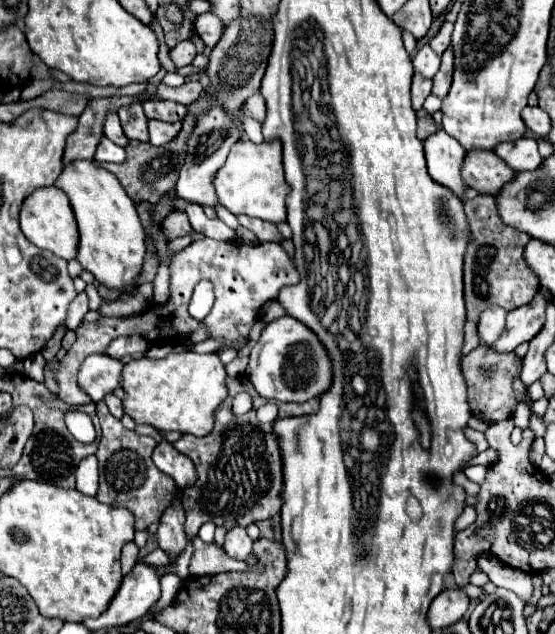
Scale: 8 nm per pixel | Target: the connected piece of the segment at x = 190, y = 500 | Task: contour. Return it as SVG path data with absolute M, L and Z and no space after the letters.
M228 407L228 421L226 423L218 421L216 427L212 429L212 435L206 435L202 439L196 439L194 435L182 435L174 443L174 447L176 447L176 451L180 451L186 457L190 457L194 461L194 465L196 465L196 471L198 471L196 485L190 487L190 489L184 489L184 493L180 497L184 513L186 513L186 535L190 539L198 535L200 525L206 523L206 521L212 521L212 523L222 525L226 529L232 529L236 525L248 527L250 523L270 519L280 511L280 507L282 507L280 491L284 487L280 445L276 443L274 425L262 425L256 419L256 409L252 409L246 415L234 417L230 407Z

